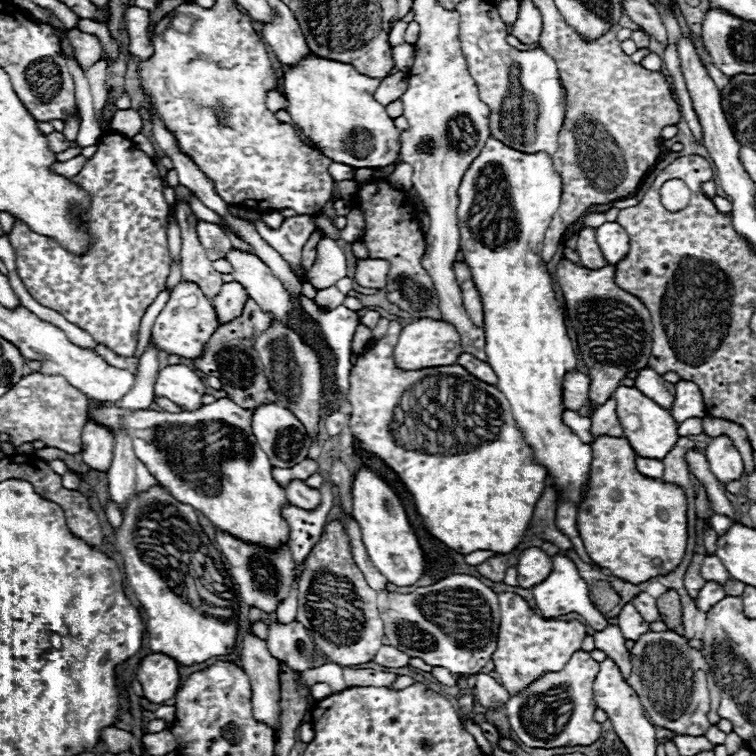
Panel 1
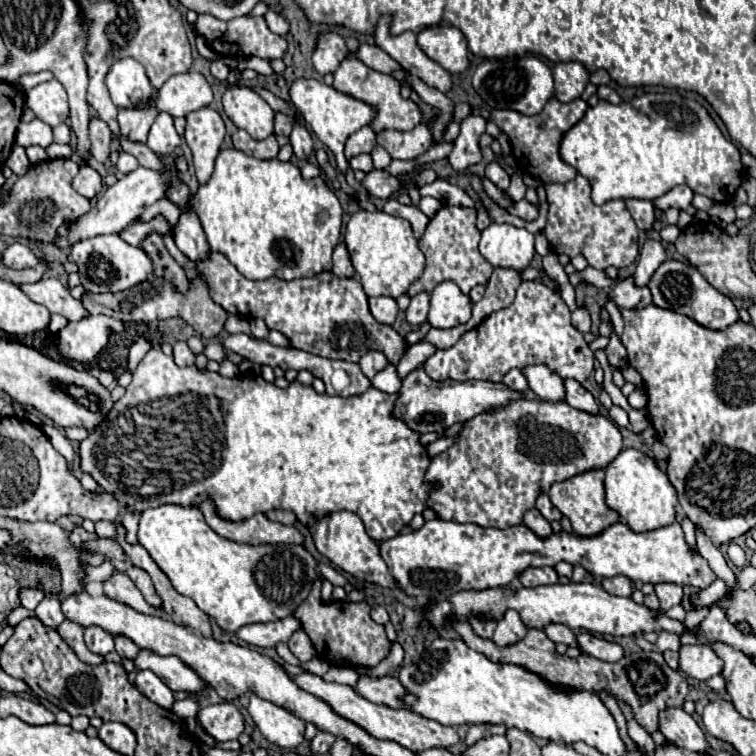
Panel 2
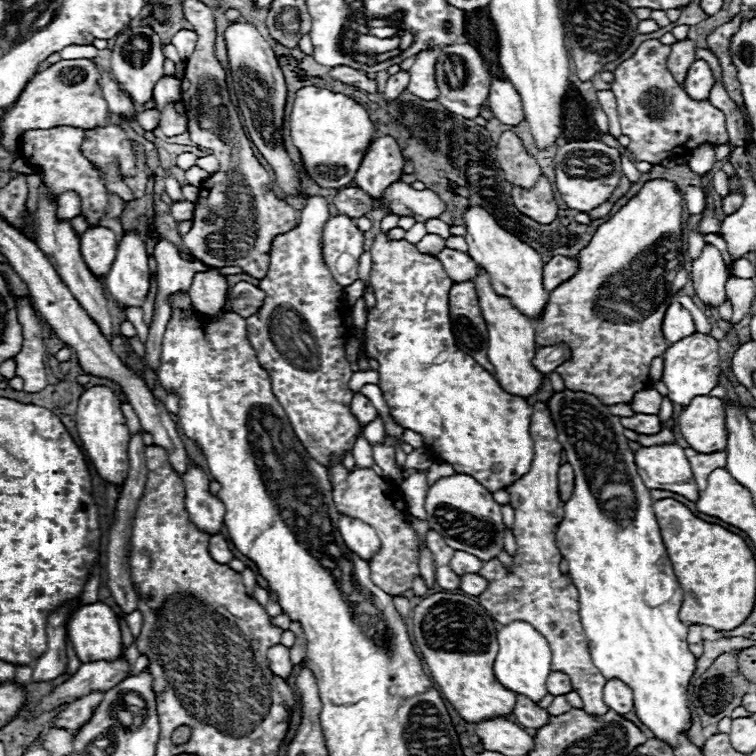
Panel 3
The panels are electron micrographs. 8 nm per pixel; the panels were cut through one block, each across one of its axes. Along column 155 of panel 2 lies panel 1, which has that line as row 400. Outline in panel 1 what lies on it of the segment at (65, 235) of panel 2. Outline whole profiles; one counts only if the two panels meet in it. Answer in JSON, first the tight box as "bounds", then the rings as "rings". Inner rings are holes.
{"bounds":[154,366,206,412],"rings":[[[166,366],[158,372],[158,380],[154,386],[158,396],[172,400],[182,410],[194,412],[202,408],[202,396],[206,394],[206,384],[202,378],[190,370],[188,366]]]}

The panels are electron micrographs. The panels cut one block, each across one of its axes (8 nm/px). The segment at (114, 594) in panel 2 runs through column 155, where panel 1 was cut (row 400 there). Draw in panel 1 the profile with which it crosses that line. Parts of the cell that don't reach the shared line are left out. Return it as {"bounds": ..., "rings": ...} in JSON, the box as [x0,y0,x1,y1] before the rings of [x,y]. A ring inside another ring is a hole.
{"bounds":[592,398,622,438],"rings":[[[608,398],[592,414],[592,436],[596,438],[600,434],[614,436],[614,438],[622,436],[622,426],[620,426],[620,420],[616,416],[616,400],[614,398]]]}

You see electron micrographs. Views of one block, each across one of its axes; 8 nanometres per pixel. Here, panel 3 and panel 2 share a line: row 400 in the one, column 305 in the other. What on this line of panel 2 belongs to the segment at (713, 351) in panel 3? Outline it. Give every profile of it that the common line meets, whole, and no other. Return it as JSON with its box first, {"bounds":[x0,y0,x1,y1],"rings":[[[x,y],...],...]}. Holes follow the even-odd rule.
{"bounds":[294,672,460,752],"rings":[[[302,672],[298,676],[294,676],[296,684],[300,688],[304,688],[306,692],[322,698],[326,704],[332,706],[332,710],[336,714],[340,714],[342,718],[358,724],[360,728],[364,728],[368,734],[372,734],[374,738],[380,738],[380,740],[394,740],[402,746],[406,746],[408,750],[414,750],[414,752],[422,752],[422,750],[428,750],[428,748],[450,748],[454,744],[460,742],[458,734],[456,734],[456,728],[452,726],[442,726],[442,724],[436,724],[434,720],[428,720],[408,708],[390,708],[390,706],[382,706],[382,704],[374,704],[366,698],[362,698],[360,694],[356,694],[356,690],[352,686],[344,686],[344,684],[334,684],[334,682],[324,682],[320,676],[316,674],[310,674],[310,672]]]}

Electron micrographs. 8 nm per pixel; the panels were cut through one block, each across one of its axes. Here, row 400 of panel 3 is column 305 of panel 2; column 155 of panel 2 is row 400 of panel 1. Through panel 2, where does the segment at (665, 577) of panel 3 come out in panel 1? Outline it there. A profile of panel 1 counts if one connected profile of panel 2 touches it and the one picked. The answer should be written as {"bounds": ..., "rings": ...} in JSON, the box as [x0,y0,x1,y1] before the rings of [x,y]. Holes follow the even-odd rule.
{"bounds":[456,136,592,504],"rings":[[[490,136],[460,182],[460,204],[456,216],[460,230],[460,252],[464,254],[464,262],[468,264],[474,286],[482,298],[486,354],[488,364],[498,376],[498,388],[508,398],[518,426],[524,428],[526,440],[534,446],[536,460],[550,470],[552,480],[558,486],[570,490],[566,496],[578,504],[580,488],[588,480],[592,448],[572,434],[572,430],[562,422],[562,378],[568,370],[576,370],[576,356],[566,334],[564,312],[554,296],[552,278],[540,258],[544,232],[552,220],[552,212],[556,212],[560,204],[560,192],[562,182],[552,170],[552,160],[548,154],[524,154]]]}

